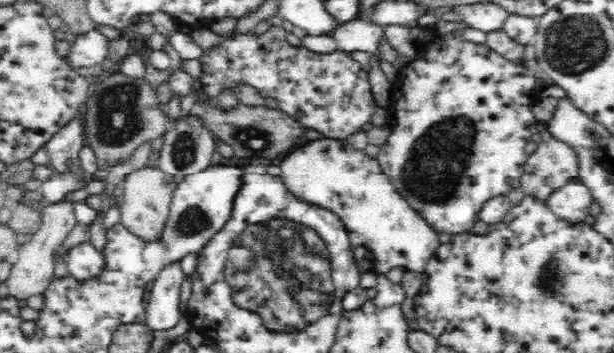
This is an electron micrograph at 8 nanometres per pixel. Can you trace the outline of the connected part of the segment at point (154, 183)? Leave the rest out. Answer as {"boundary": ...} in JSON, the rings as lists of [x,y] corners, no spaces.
{"boundary":[[[143,167],[127,174],[123,184],[124,194],[120,214],[122,226],[125,226],[135,237],[143,242],[159,242],[163,238],[163,230],[170,221],[170,209],[179,180],[162,172],[157,167]]]}

